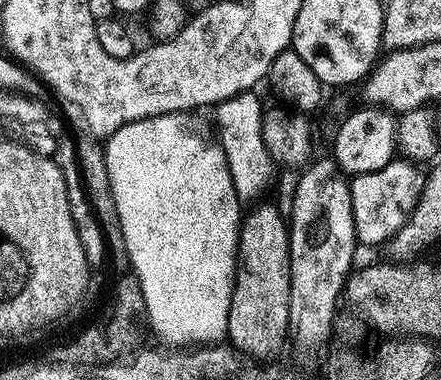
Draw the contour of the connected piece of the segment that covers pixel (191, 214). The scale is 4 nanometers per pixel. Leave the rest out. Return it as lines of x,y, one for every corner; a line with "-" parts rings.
167,112
162,116
148,116
146,120
124,124
114,136
104,141
103,147
107,174
110,175
111,190
114,192
115,209
118,210
121,223
120,239
125,240
125,252
133,263
132,275
141,283
148,323
153,323
154,330
165,339
162,341
170,345
206,346
224,341
229,330
229,307
233,297
233,282
237,279
237,235
241,233
243,204
232,184
231,171
228,170
227,158
224,157
221,145
216,139
208,140
201,136
191,117
184,112

